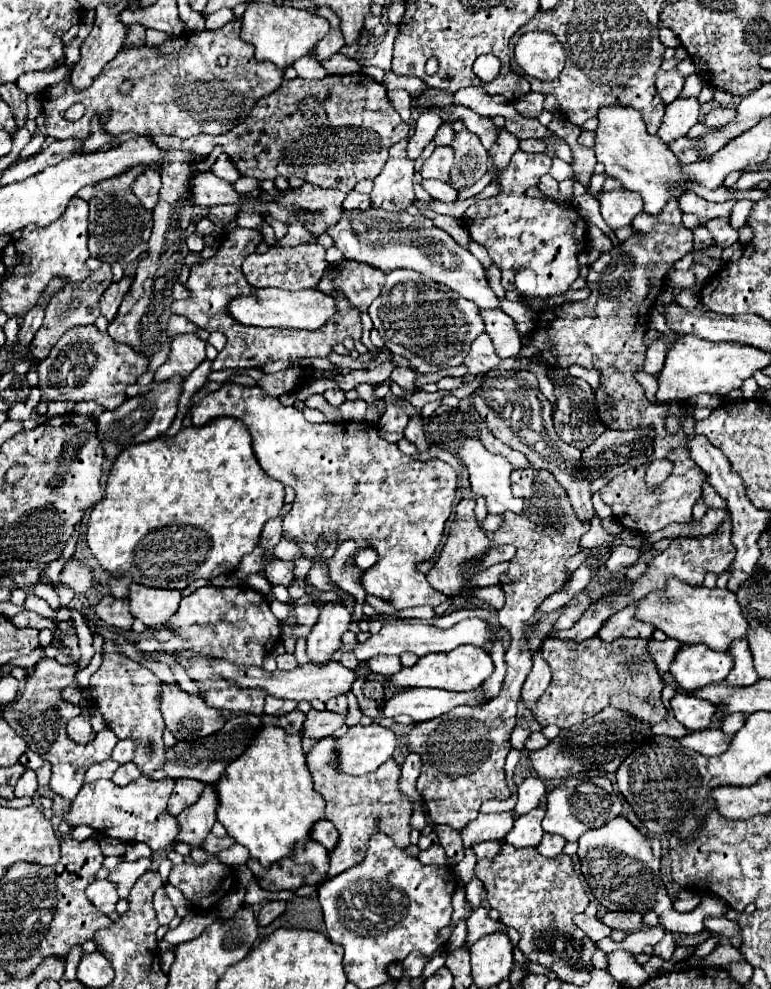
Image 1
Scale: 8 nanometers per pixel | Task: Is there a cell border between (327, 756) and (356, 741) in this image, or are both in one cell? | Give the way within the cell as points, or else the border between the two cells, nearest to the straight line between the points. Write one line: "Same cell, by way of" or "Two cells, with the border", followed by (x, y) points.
Two cells, with the border (338, 739), (336, 741), (336, 749), (338, 755), (340, 755), (338, 767), (340, 771), (353, 776), (376, 773), (387, 760), (394, 757)

